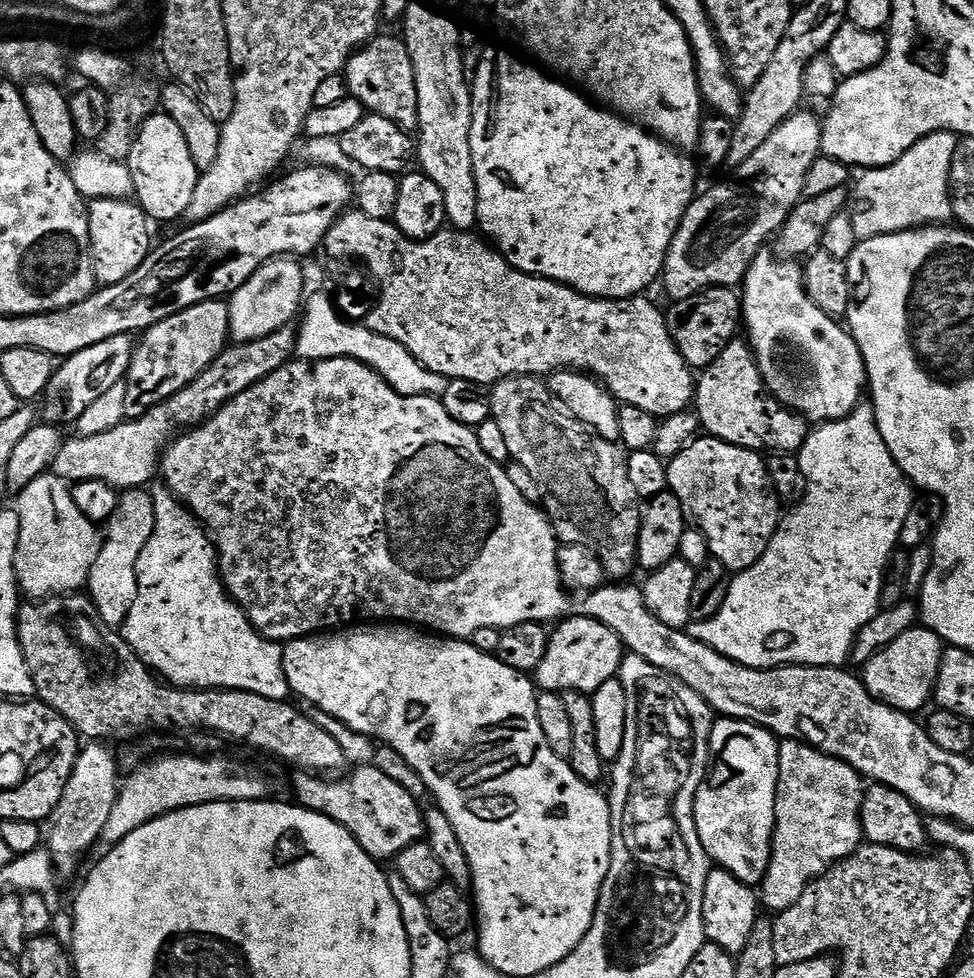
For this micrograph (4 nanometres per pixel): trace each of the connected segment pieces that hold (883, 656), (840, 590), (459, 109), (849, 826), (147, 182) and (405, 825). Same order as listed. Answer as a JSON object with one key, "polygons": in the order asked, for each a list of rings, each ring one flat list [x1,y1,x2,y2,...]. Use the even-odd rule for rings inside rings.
{"polygons":[[[923,626,906,630,902,638,894,638,890,646,886,646,870,662,863,665,862,679,866,690,875,700,889,704,900,712,919,713,924,703,933,699,936,690,936,679,942,662,942,654,946,645,937,632]],[[864,406,857,407,856,411,845,420,830,420,827,424,813,427,809,431,806,442,798,453,800,472,804,475,805,504,798,505,789,516,787,513,781,519,772,539,769,555,761,558,752,568,746,569,745,572,737,572,731,577,726,602,714,621,714,627,716,627,714,646,731,660,737,660,739,664,755,665,757,663,756,648,764,644,764,657,758,660,759,667,762,668,782,668,789,664,805,664,808,668,838,668,849,663,852,647,862,626,866,626,866,622,870,622,870,618,874,618,876,613,881,611,880,595,884,592,884,571,888,568,888,559,891,558,892,551,897,551,900,543,902,522,906,514,910,514,914,503,914,497,912,497,914,488,908,477,904,475,904,471,894,462,886,442,880,437,880,432,873,423,873,413,867,407,865,408],[852,488,865,488,865,492,858,493,852,500]],[[409,3,402,21,402,39,408,47,410,62,414,66,414,86,418,86,418,139,414,144,414,156,419,171,435,182,446,201,447,223,458,232,472,232,478,224,478,190,474,182,474,158,470,146,472,129,472,89,469,73,464,71,465,49,460,48,462,28,448,16,435,12,428,4]],[[784,740,781,743,780,781,776,787,776,829,772,835,772,860,768,864,767,870,764,871,764,879,758,888,758,896,765,909,768,907,772,914,785,912,790,906,794,906,794,902,798,902,798,898,802,898,802,894,808,889,813,880,823,876,832,865,838,864,848,856,855,854,856,849,861,847,865,837,861,828,860,811,863,806,865,791,866,784,860,773,854,771,844,760,837,760,835,756,827,756,825,752,819,752,817,748,813,748,812,745,805,744,799,740]],[[163,114,151,116,142,126,126,163,134,178,135,199,149,221,179,221,186,206,190,206,190,198,194,198,194,186,200,173,196,171,194,158,190,158,190,150,186,146,186,138,182,138,182,130,178,130,178,122]],[[356,766,351,771,353,772,349,774,348,780,321,778,304,770,297,771,295,799,311,812,320,812,342,825,360,843,362,850,366,850,366,854,370,854,377,862,391,861,402,850,406,850,406,846,419,844,425,839,424,812,417,797,409,794,402,786,398,786,394,778,386,778,386,774,382,774,382,770,378,767]]]}

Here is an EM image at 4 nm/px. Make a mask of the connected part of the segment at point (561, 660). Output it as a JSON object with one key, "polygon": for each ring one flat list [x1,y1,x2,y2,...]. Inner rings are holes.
{"polygon":[[575,615,561,619,551,629,548,653,534,673,537,689,561,694,565,692,591,694,598,690,598,686,619,677,620,666,626,660,626,649,618,634,614,634,610,626,598,622,595,616]]}

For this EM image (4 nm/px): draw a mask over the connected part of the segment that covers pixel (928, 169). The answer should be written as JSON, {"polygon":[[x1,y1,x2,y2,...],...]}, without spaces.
{"polygon":[[935,132,922,138,902,158,885,168,870,168,856,184,850,215,857,238,909,232,911,228,936,226,953,219,948,175,958,137,954,132]]}

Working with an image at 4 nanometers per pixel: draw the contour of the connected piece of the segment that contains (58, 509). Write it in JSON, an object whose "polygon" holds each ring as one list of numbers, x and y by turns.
{"polygon":[[45,474,39,476,34,482,30,482,30,486,26,486,22,493,23,499,26,498,28,501,25,502,24,508,22,507,22,516,23,519,20,521,20,538,21,541,26,545,28,544,28,556,32,560,40,560,44,556,44,564,48,568,19,568,17,567,14,572,15,579,18,581,18,588,25,592,28,595,28,598,31,598,33,601,38,600,47,600,49,596,63,596,65,594,76,594,81,591,88,583,88,571,94,566,94,562,98,558,100,553,100,545,102,543,102,536,99,532,97,525,90,522,90,518,86,518,86,514,82,514,82,510,78,510,78,506,74,502,72,497,72,489,70,487,69,481,63,480,58,475,55,474]]}

